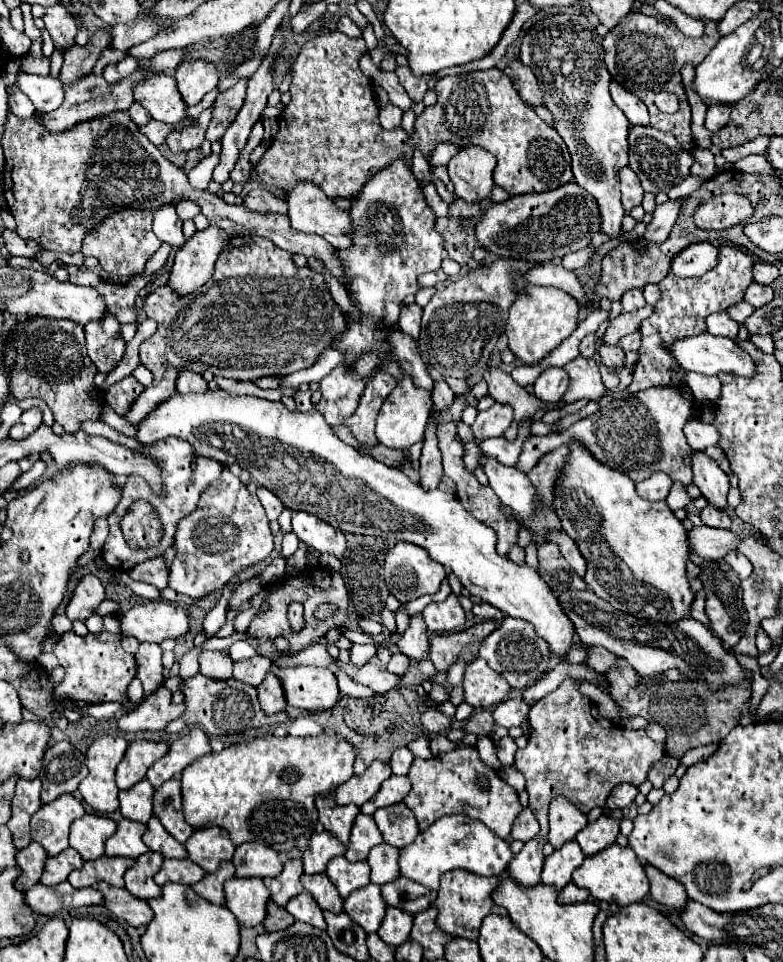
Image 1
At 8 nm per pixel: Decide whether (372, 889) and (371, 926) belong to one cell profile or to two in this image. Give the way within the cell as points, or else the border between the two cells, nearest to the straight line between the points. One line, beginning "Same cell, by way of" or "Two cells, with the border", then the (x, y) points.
Same cell, by way of (376, 908)

